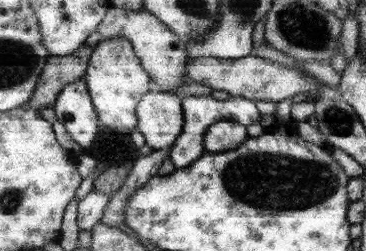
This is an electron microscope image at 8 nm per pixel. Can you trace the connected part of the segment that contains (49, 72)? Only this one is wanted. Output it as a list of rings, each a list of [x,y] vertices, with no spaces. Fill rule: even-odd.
[[[84,46],[67,57],[49,56],[27,107],[37,110],[41,107],[52,107],[65,85],[84,78],[93,49],[94,47]]]

